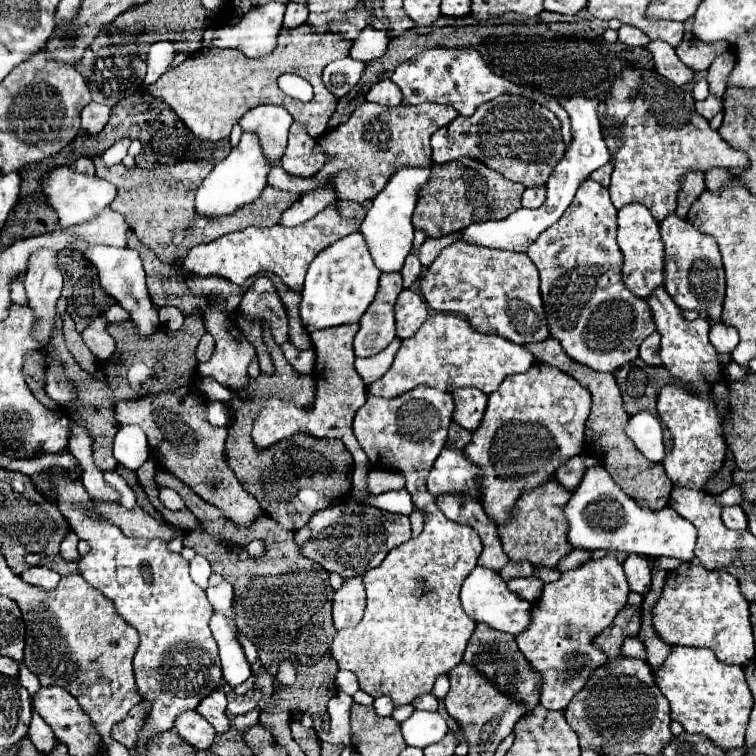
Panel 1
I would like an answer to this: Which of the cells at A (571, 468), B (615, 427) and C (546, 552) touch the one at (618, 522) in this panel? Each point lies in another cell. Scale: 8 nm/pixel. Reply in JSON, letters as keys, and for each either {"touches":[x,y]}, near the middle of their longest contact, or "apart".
{"A":{"touches":[583,472]},"B":{"touches":[620,486]},"C":{"touches":[567,522]}}

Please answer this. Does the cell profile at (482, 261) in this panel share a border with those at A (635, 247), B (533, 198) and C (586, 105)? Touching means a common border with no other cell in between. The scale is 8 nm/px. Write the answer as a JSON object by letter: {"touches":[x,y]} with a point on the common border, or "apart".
{"A":"apart","B":"apart","C":{"touches":[491,246]}}

